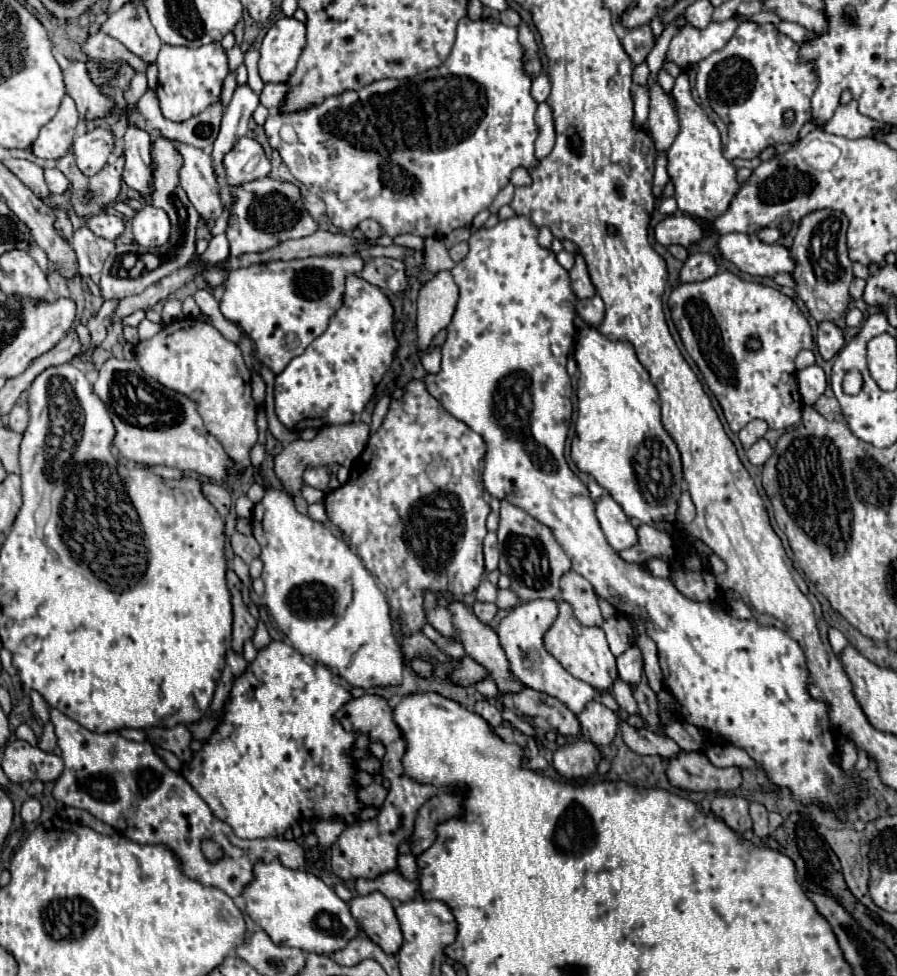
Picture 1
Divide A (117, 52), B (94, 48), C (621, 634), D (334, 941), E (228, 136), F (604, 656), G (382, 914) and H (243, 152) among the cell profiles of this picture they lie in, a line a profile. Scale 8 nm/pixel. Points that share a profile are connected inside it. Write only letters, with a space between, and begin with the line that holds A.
A B
C
D
E
F
G
H

